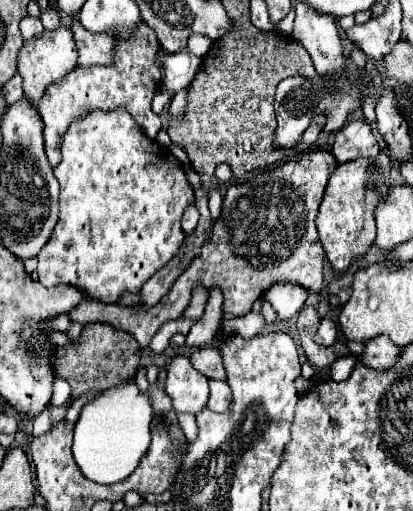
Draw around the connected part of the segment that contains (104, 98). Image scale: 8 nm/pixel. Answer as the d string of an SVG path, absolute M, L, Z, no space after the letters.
M146 24L136 26L132 36L128 40L118 42L116 62L112 66L86 66L72 70L60 84L52 84L42 100L36 104L38 114L42 116L44 124L44 148L50 166L56 166L60 162L60 140L70 126L72 120L84 116L88 110L114 110L120 106L126 106L126 110L134 116L134 120L142 126L148 138L154 138L156 132L162 128L162 120L158 114L152 112L152 96L154 90L158 90L162 72L156 64L156 52L158 52L158 38L154 30Z

